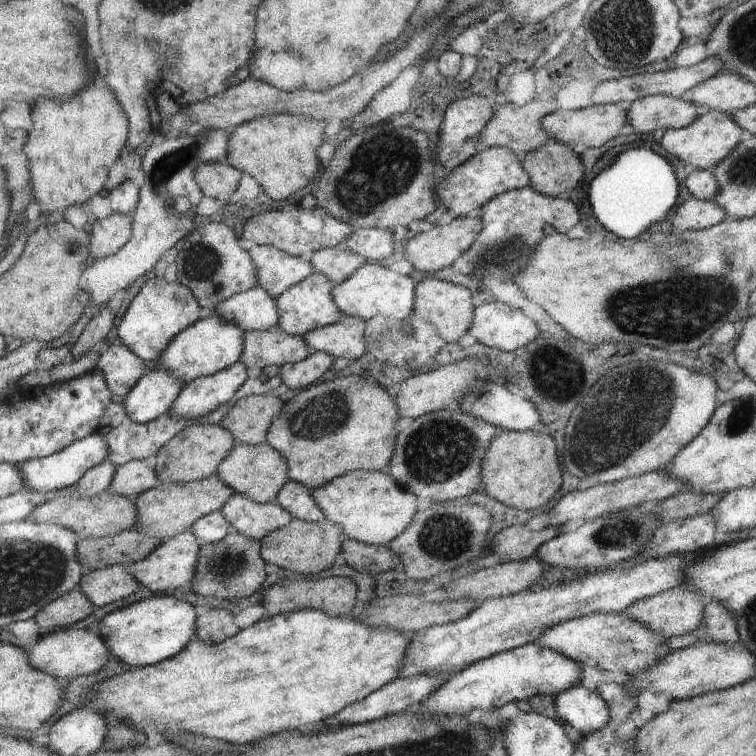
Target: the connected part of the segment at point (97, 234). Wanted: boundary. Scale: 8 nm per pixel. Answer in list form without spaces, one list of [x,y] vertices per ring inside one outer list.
[[[115,214],[96,220],[91,230],[91,259],[117,254],[133,238],[134,214]]]

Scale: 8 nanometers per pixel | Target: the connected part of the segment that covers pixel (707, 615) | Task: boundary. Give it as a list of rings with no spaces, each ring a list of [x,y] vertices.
[[[715,600],[707,601],[703,608],[701,624],[692,632],[699,636],[699,639],[710,642],[723,642],[723,644],[737,644],[737,622],[725,606],[721,606]]]

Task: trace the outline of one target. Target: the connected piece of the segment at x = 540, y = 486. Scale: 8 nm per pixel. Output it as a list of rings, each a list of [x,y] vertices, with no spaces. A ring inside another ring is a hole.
[[[539,429],[529,432],[507,431],[493,440],[485,454],[482,490],[506,506],[523,511],[541,509],[553,498],[561,482],[561,472],[555,456],[555,444]]]

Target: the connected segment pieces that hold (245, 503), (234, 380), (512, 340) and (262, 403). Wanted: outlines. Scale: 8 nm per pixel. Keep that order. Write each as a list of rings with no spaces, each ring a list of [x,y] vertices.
[[[238,493],[229,498],[222,512],[231,522],[232,530],[259,541],[289,526],[295,519],[289,510],[279,504],[255,502],[253,498]]]
[[[237,362],[231,368],[197,378],[185,385],[185,390],[173,404],[177,416],[201,418],[236,398],[237,392],[248,382],[247,364]]]
[[[478,304],[469,334],[491,348],[517,350],[539,336],[534,320],[509,304]]]
[[[249,396],[239,400],[229,414],[225,416],[220,426],[229,430],[238,444],[258,446],[267,443],[269,428],[273,420],[283,414],[285,402],[280,398],[269,396]]]

